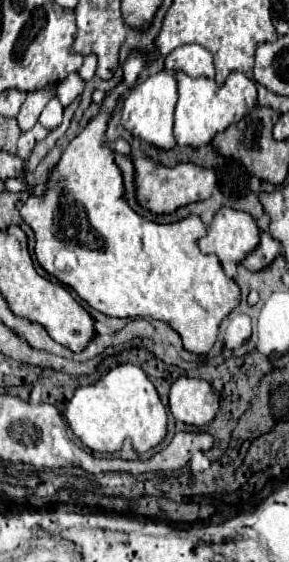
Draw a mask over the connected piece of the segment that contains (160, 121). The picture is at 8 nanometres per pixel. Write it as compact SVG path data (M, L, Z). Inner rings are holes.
M158 72L154 76L150 76L148 80L144 80L142 84L138 84L128 98L124 100L124 108L122 108L122 126L136 138L156 146L156 148L164 148L164 150L172 150L176 146L174 134L172 134L172 126L174 126L174 106L178 100L176 94L178 86L176 86L176 78L172 72Z

